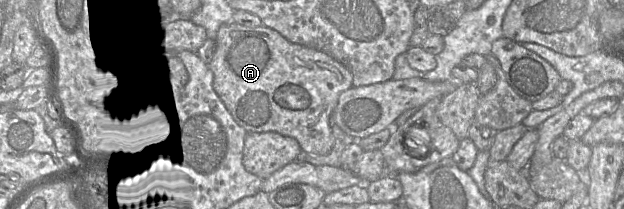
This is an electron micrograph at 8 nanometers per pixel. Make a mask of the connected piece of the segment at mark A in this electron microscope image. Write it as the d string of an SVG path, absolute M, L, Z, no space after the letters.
M234 21L225 23L219 28L214 40L216 42L216 51L209 65L213 73L213 87L237 124L248 133L277 132L283 136L294 138L300 144L302 151L309 154L326 155L332 150L334 136L330 126L330 117L337 105L340 94L353 87L353 75L346 66L324 52L290 42L277 31L264 25L262 27L247 27Z

